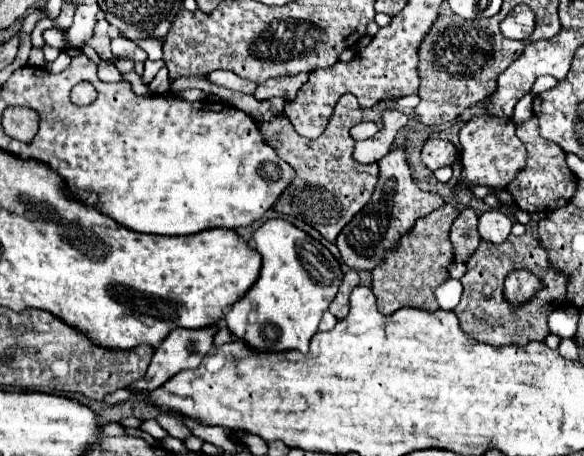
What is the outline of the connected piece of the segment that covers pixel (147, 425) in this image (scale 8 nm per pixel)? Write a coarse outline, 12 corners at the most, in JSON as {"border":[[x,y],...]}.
{"border":[[143,419],[140,429],[158,439],[168,436],[155,419]]}

